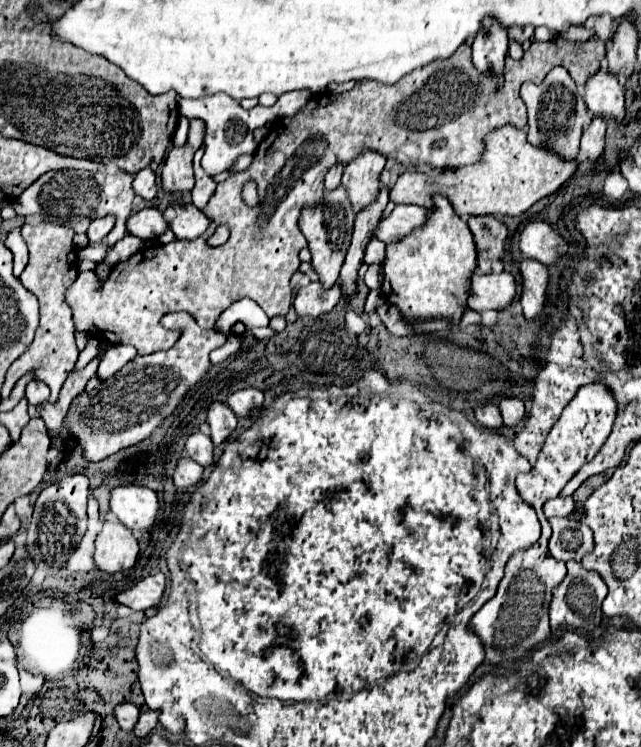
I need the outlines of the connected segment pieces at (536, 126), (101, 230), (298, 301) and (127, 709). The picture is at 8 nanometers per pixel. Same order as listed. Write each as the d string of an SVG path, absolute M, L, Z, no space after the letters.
M557 67L545 77L543 83L539 85L525 83L521 87L521 99L529 111L529 131L527 131L529 143L541 149L549 149L551 153L557 153L557 157L565 161L575 161L579 155L581 133L585 125L589 125L591 115L587 111L583 97L579 95L575 81L569 77L569 71L565 67Z
M103 217L103 219L93 219L89 229L87 229L87 237L89 237L89 243L101 243L107 233L113 229L115 225L115 219L113 217Z
M315 281L315 283L309 283L307 287L301 287L301 291L293 301L293 307L299 317L317 319L323 313L329 313L339 303L339 299L341 299L339 283L331 289L323 289L321 283Z
M121 703L115 709L115 717L117 717L119 727L123 731L131 731L137 725L137 721L139 721L139 709L133 703Z

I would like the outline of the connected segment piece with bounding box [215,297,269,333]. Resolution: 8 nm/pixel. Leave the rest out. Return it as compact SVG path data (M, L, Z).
M239 299L235 301L227 311L223 311L223 315L219 317L215 331L227 333L229 327L233 327L237 321L245 323L247 329L255 329L255 327L267 327L269 325L269 317L265 315L265 311L251 299Z

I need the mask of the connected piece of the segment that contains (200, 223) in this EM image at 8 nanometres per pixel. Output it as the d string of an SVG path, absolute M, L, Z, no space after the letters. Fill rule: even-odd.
M179 205L175 207L175 213L177 215L169 225L177 239L197 239L209 227L209 217L205 217L205 213L195 205Z

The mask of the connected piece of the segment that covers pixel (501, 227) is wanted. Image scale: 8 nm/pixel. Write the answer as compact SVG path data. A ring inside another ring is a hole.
M489 215L469 217L467 223L477 245L477 271L491 273L491 265L507 255L509 229L503 221Z

